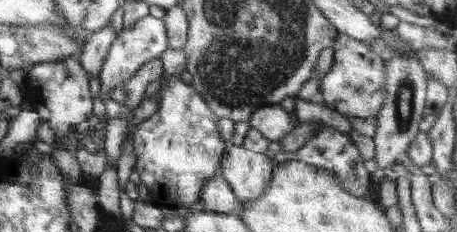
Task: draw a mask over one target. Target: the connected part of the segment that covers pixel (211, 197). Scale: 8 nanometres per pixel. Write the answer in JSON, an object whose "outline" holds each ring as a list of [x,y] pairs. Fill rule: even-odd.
{"outline":[[[216,175],[207,181],[199,193],[199,201],[203,201],[205,211],[216,213],[236,213],[239,203],[233,194],[229,183],[221,175]]]}

